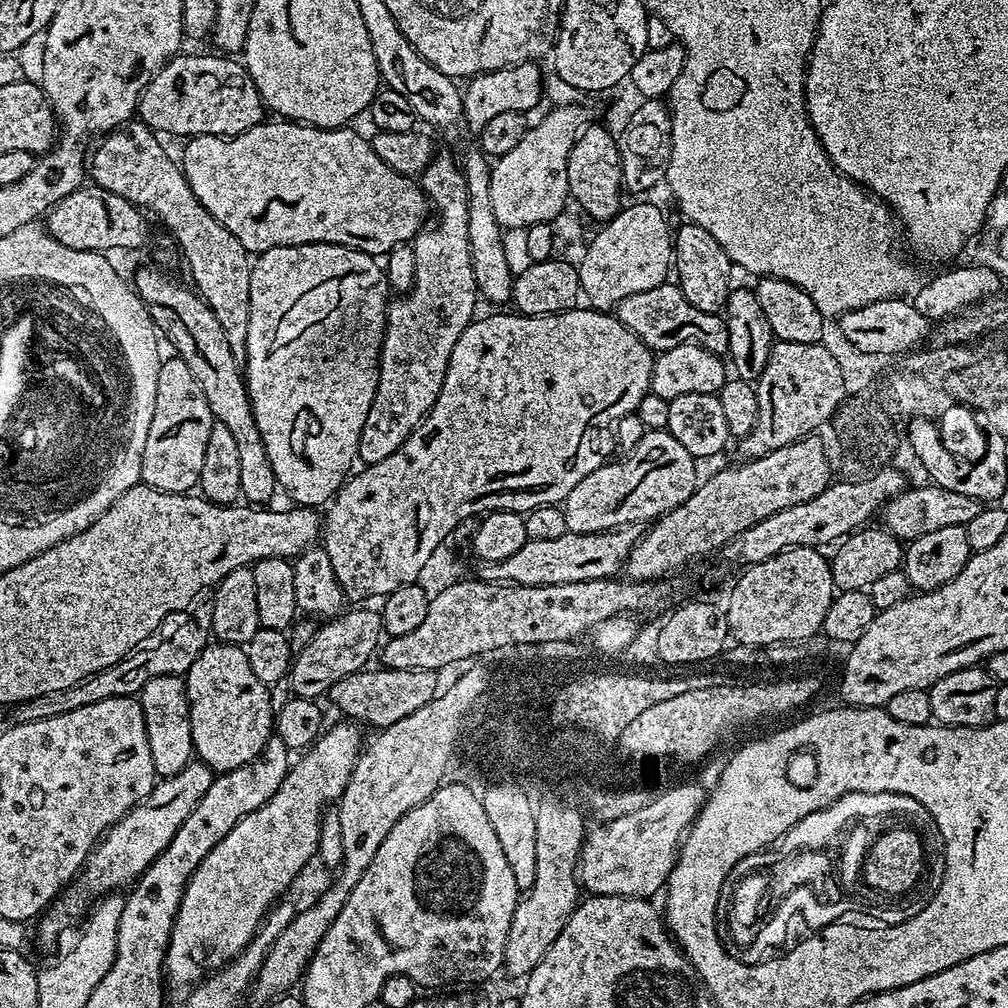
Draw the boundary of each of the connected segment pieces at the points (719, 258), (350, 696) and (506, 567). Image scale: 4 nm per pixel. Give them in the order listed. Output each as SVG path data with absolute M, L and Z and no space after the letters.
M691 222L681 223L681 228L674 232L674 280L680 285L682 294L690 306L698 306L698 310L703 312L719 313L728 301L728 293L733 287L732 271L734 265L731 258L726 254L726 250L716 241L714 234L702 230L702 226Z
M366 668L348 675L341 682L336 682L328 693L331 699L351 721L370 724L373 728L388 728L394 722L401 721L407 714L421 709L438 694L439 675L430 670L387 669L370 670Z
M628 524L624 528L614 528L610 532L569 531L562 534L562 538L549 538L547 542L528 539L522 546L522 550L510 554L510 558L493 564L481 563L478 576L479 579L485 581L510 585L520 584L522 587L606 580L615 577L623 569L630 550L641 535L640 524Z

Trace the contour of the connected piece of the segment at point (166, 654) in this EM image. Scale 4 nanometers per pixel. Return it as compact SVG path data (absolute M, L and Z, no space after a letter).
M186 622L174 629L172 634L160 641L156 646L142 646L119 660L114 666L107 667L96 675L88 676L74 687L66 690L51 691L48 694L38 695L33 699L21 701L10 709L12 724L25 724L26 722L40 721L42 718L56 717L58 714L69 713L80 706L89 705L92 702L102 701L104 698L137 695L146 682L152 678L162 676L185 675L190 666L194 664L195 658L208 644L207 629L198 628L192 622Z

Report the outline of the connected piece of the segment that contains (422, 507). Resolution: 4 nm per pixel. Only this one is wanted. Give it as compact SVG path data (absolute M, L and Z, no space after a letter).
M577 306L567 312L558 312L555 316L511 315L484 316L481 320L479 317L473 319L472 323L466 326L466 330L462 330L458 342L454 342L454 350L450 354L442 390L432 409L420 421L420 425L409 434L406 442L402 442L397 452L377 464L361 467L360 473L357 471L355 475L345 480L340 491L327 505L328 513L325 511L322 516L322 547L330 556L334 574L345 597L383 598L402 586L417 583L423 566L430 559L431 552L449 539L451 531L460 519L470 515L479 517L490 512L523 514L543 504L559 505L570 494L570 490L574 490L574 486L578 486L578 482L586 478L586 474L598 470L613 455L613 425L618 418L635 412L638 402L642 402L642 398L652 387L653 353L626 325L620 323L615 315L604 310Z

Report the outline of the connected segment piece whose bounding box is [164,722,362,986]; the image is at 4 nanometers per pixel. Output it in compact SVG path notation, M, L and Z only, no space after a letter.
M352 722L343 723L334 725L329 732L327 729L300 757L305 756L289 767L274 798L270 798L261 808L246 814L246 818L237 822L234 830L230 830L230 834L226 834L226 838L222 838L222 842L218 842L218 846L214 846L214 850L206 854L198 870L192 872L184 888L180 909L176 912L172 936L168 940L168 956L164 960L166 976L171 983L173 980L176 984L195 985L205 979L209 970L223 968L237 954L243 952L244 947L260 931L273 907L271 904L295 882L296 875L314 860L320 846L320 818L330 802L339 801L346 790L356 758L362 751L358 730L360 728Z

